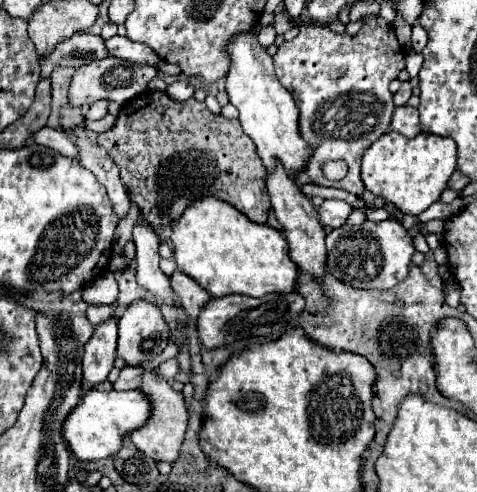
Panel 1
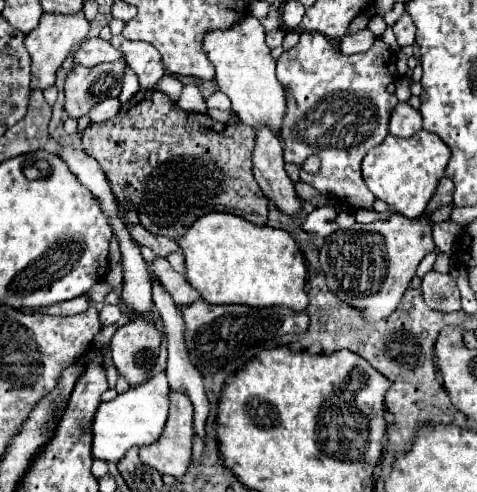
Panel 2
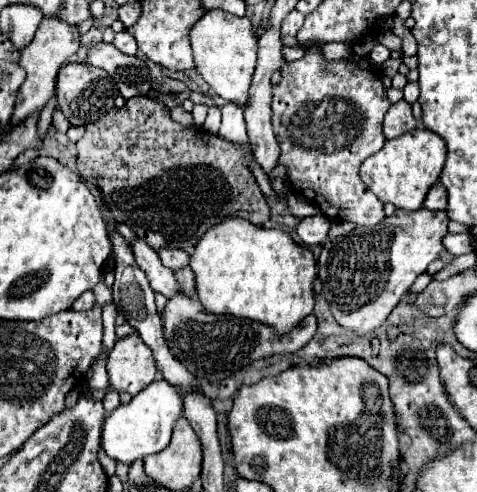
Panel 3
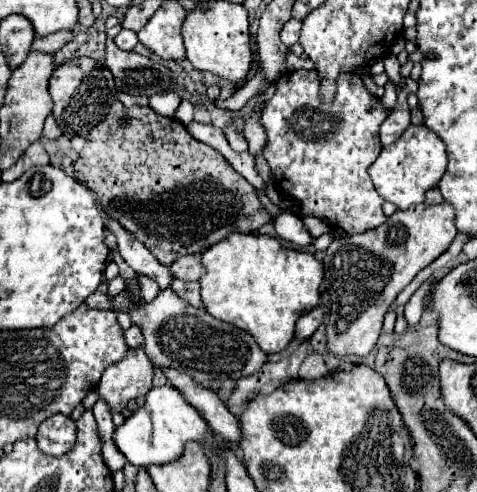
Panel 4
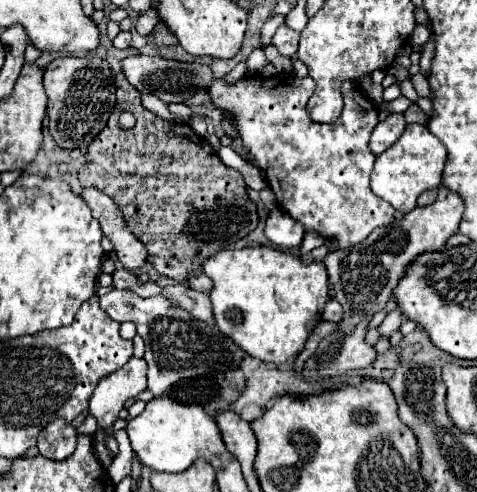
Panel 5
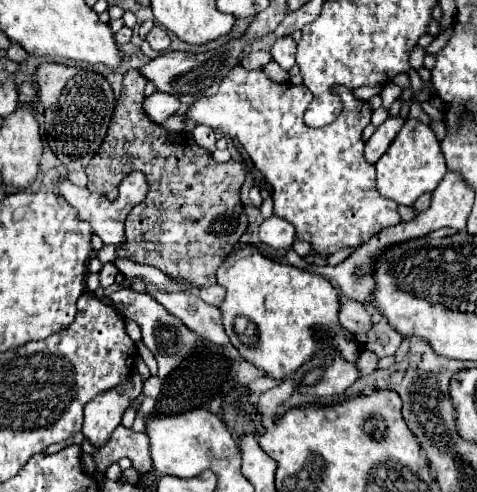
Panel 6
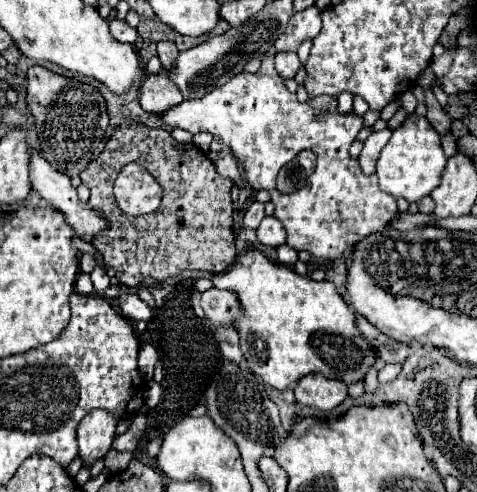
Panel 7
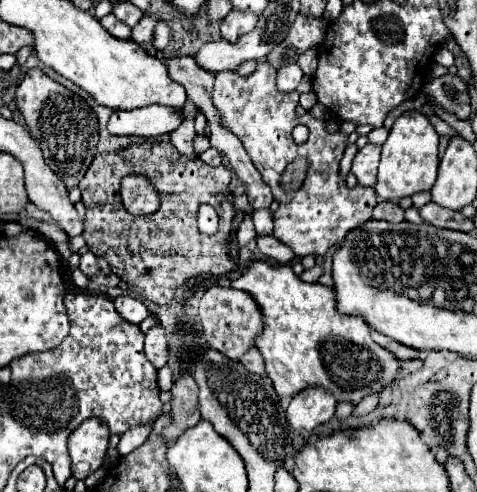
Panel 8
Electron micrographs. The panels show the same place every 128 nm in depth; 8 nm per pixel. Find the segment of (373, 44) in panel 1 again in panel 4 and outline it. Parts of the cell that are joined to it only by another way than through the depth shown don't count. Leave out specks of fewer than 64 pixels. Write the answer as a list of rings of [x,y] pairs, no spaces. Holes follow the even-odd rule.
[[[294,70],[278,80],[276,94],[262,106],[260,124],[266,130],[266,146],[262,150],[272,176],[274,186],[280,194],[288,196],[300,210],[302,216],[316,216],[328,220],[332,228],[340,228],[344,234],[362,234],[384,224],[386,216],[382,212],[384,200],[374,190],[368,176],[370,164],[378,158],[382,146],[378,138],[378,128],[386,118],[386,110],[378,98],[368,94],[360,76],[342,72],[336,80],[336,100],[332,104],[320,104],[318,100],[318,72],[316,70]]]

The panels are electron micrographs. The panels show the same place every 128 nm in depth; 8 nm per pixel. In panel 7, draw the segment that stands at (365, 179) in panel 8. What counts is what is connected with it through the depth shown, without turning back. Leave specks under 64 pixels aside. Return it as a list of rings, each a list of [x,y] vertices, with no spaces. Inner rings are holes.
[[[384,128],[382,132],[376,132],[376,134],[370,134],[370,136],[368,136],[368,140],[364,142],[364,148],[362,148],[362,152],[360,152],[360,158],[358,158],[360,168],[362,168],[364,174],[368,174],[368,176],[374,174],[374,170],[376,170],[376,160],[378,160],[378,156],[380,156],[382,148],[388,144],[390,136],[392,136],[392,132],[390,132],[388,128]]]

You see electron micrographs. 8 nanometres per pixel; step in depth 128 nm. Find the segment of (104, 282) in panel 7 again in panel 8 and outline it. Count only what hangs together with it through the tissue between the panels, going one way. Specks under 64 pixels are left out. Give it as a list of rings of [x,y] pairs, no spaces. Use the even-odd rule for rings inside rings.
[[[86,252],[86,254],[80,254],[80,270],[86,274],[86,276],[92,276],[98,272],[98,264],[96,264],[96,256],[92,252]]]

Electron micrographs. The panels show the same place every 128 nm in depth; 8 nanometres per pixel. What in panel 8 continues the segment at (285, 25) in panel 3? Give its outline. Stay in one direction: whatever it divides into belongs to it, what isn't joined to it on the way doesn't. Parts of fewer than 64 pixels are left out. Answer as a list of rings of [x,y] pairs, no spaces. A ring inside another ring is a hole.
[[[288,64],[278,70],[278,88],[280,92],[294,92],[302,80],[302,70],[298,64]]]

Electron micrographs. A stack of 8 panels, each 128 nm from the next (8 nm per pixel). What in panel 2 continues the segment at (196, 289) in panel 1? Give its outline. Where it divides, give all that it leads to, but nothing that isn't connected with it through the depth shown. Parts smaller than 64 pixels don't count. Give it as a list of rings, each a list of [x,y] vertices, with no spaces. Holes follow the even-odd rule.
[[[156,258],[150,264],[150,270],[154,272],[154,276],[160,282],[160,286],[172,296],[176,306],[184,306],[184,304],[192,304],[192,302],[200,300],[200,294],[188,284],[186,276],[178,274],[176,270],[172,270],[172,266],[168,264],[166,258]]]

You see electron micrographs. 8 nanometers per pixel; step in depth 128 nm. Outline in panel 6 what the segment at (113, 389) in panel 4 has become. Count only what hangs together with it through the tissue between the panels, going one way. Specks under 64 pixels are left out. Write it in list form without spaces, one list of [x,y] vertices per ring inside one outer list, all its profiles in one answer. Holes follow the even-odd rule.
[[[134,372],[122,386],[104,392],[88,402],[84,408],[84,438],[94,446],[102,448],[112,432],[120,426],[124,410],[130,406],[130,402],[142,392],[142,378],[138,372]]]

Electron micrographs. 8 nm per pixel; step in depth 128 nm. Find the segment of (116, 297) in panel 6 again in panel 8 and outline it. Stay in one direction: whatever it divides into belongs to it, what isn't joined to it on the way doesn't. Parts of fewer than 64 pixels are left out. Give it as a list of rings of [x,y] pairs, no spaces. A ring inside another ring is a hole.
[[[118,296],[114,298],[114,304],[116,304],[116,312],[124,316],[124,320],[128,320],[130,324],[140,324],[144,318],[150,316],[148,308],[132,296]]]

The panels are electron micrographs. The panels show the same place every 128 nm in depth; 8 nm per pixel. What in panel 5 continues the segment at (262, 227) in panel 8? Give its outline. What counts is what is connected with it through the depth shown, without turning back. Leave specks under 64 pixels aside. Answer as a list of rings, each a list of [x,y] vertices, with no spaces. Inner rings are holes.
[[[276,206],[268,214],[264,234],[274,246],[294,248],[294,246],[300,246],[300,242],[304,238],[304,228],[296,220],[292,220],[284,210],[280,210]]]

